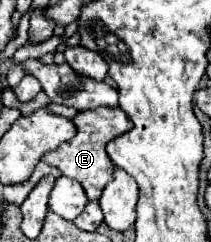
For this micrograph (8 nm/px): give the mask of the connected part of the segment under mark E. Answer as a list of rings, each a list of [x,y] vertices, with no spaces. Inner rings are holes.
[[[101,106],[101,108],[93,108],[93,110],[83,110],[83,112],[77,112],[73,118],[73,124],[77,128],[77,134],[75,138],[71,138],[69,142],[63,142],[57,150],[45,154],[41,160],[47,162],[49,166],[55,166],[61,170],[63,176],[67,178],[73,178],[77,180],[87,198],[89,200],[97,200],[105,188],[107,182],[111,182],[111,170],[113,170],[113,164],[105,152],[105,146],[109,140],[125,134],[129,128],[133,128],[129,116],[121,110],[121,108],[109,108],[109,106]]]

